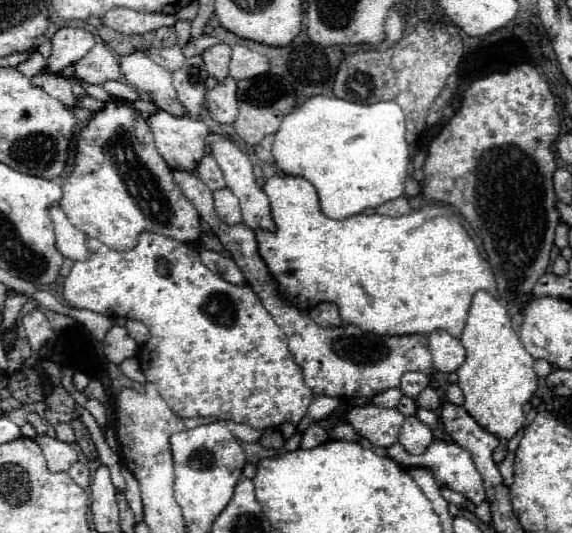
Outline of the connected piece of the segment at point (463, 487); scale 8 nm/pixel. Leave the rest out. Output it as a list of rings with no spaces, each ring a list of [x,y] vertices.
[[[433,439],[431,447],[427,447],[427,451],[423,451],[423,455],[411,455],[411,453],[407,453],[401,443],[395,443],[395,445],[389,447],[387,451],[389,451],[389,457],[395,459],[397,463],[401,461],[403,467],[415,467],[415,465],[417,465],[417,467],[427,469],[427,471],[433,475],[433,479],[437,481],[439,487],[449,487],[449,489],[453,489],[453,491],[465,495],[467,499],[471,499],[475,505],[479,505],[479,503],[485,499],[483,479],[481,479],[481,475],[479,475],[475,463],[473,463],[471,453],[469,453],[467,449],[463,449],[461,445],[453,443],[453,441],[447,443],[447,441],[443,441],[443,439]]]

